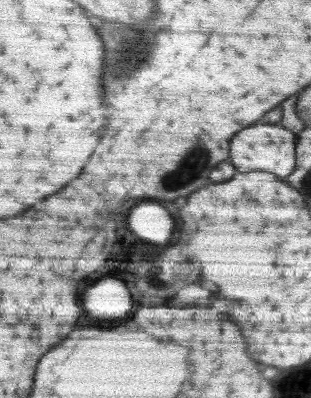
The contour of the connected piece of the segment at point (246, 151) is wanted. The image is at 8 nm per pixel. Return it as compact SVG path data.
M271 123L247 127L247 131L239 131L239 135L235 135L235 143L231 143L231 163L237 167L239 173L261 169L271 171L279 177L287 177L295 169L295 135L283 129L282 125Z

